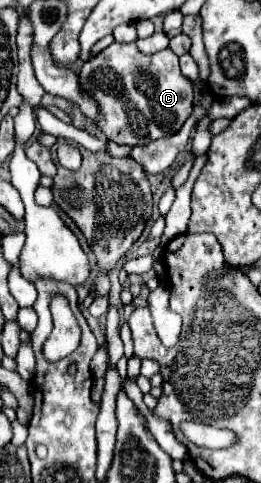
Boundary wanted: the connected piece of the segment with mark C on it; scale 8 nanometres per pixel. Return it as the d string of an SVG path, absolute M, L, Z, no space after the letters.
M112 42L98 52L98 56L84 62L78 84L98 104L96 126L116 144L144 146L152 140L176 134L194 104L192 82L182 76L178 56L170 48L156 54L142 54L136 44Z

